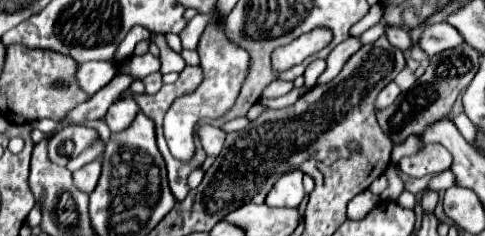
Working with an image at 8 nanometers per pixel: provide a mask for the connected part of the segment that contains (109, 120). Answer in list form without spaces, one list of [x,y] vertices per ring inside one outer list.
[[[124,97],[122,101],[116,101],[110,105],[104,121],[112,133],[118,133],[118,131],[124,131],[134,121],[136,113],[138,113],[136,101],[132,97]]]

